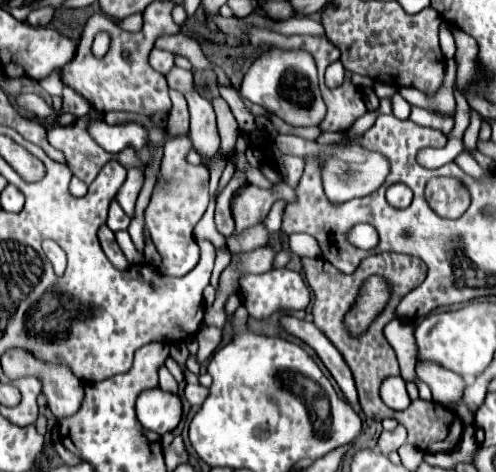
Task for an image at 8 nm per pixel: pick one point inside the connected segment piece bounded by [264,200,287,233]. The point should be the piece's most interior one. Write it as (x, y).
(273, 221)

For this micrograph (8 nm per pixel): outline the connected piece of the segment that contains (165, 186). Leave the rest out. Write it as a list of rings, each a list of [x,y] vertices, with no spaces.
[[[173,136],[167,142],[161,178],[153,188],[151,200],[145,210],[145,225],[151,232],[159,254],[163,256],[163,268],[175,268],[175,276],[185,276],[199,262],[199,246],[193,238],[193,228],[205,214],[209,204],[209,168],[204,165],[191,165],[185,162],[191,150],[189,136]]]

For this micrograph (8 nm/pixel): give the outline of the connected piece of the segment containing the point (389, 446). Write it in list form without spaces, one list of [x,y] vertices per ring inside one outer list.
[[[397,426],[393,432],[381,432],[379,436],[379,450],[383,454],[389,454],[391,450],[397,450],[401,444],[405,444],[405,428],[403,426]]]

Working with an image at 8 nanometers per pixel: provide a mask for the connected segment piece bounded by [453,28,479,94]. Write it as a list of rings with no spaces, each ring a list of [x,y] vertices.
[[[455,28],[453,38],[457,42],[457,90],[463,94],[463,86],[475,78],[475,54],[479,54],[479,46],[469,34],[459,28]]]

